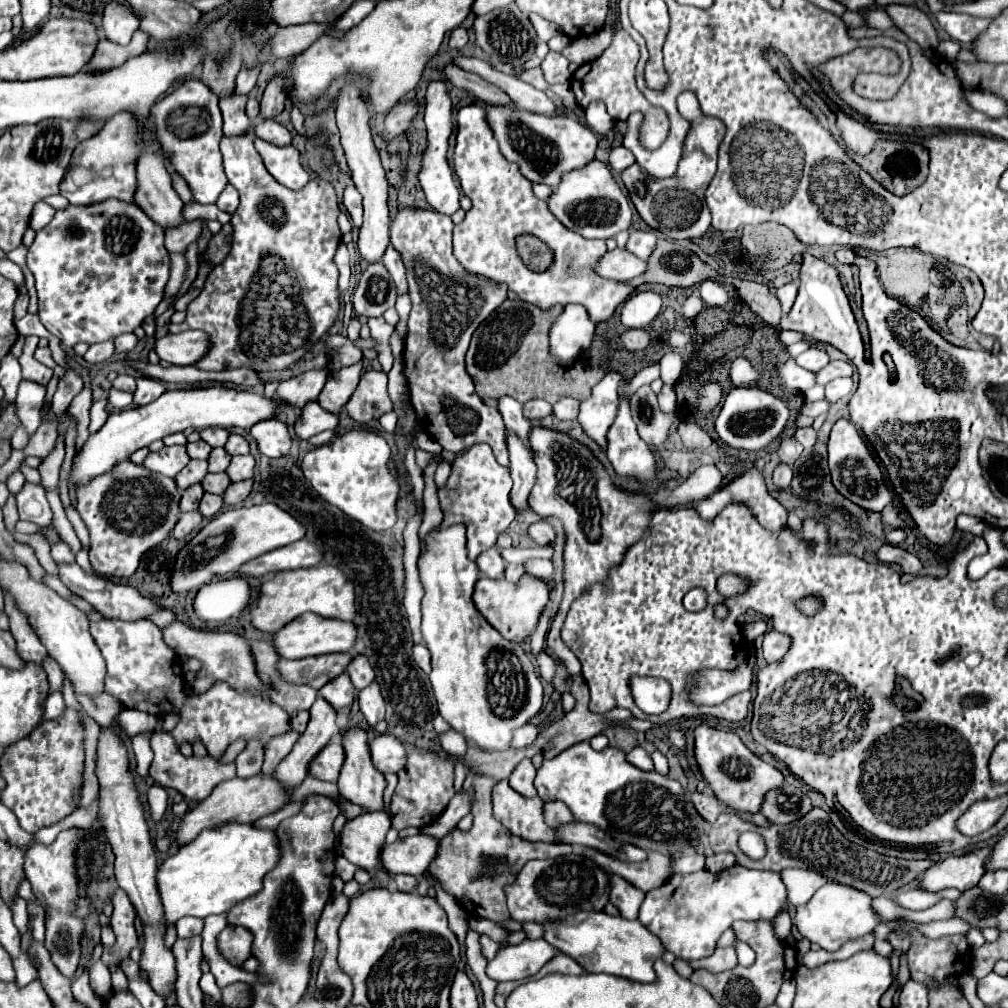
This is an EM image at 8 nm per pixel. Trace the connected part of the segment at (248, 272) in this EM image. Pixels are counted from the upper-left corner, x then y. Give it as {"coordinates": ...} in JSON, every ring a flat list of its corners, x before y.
{"coordinates":[[247,134,247,138,223,138,221,140,221,154,223,154,223,166,225,166,225,174,229,178,229,184,233,184,241,196,241,204,239,208,233,212,231,218,231,226,233,226,233,246,229,256,223,260,223,264,215,266,207,280,205,286,201,290,201,294,187,306,187,318,183,324,171,324,169,332,183,332,183,330,203,330,207,332,207,336,211,338,211,346,207,350,207,354,197,362,197,366,201,370,225,370,225,368,253,368,253,370,283,370,291,364,295,364,297,360,303,358,305,352,309,352,331,328,333,320,337,318,337,310,339,310,339,290,337,290,337,270,333,264,333,256,335,250,341,242,341,230,337,224,337,216,339,216,339,202,337,202,337,194,333,190,333,186,321,178,311,180,305,188,301,190,291,190,285,188,283,184,279,184,263,166,261,156,257,154,255,146,253,146,253,134]]}

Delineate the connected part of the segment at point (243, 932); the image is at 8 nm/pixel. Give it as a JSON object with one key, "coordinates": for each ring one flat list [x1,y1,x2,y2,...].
{"coordinates":[[227,926,217,936,217,948,221,956,235,968,241,968,243,962,251,958,251,946,253,946,253,934,243,926]]}

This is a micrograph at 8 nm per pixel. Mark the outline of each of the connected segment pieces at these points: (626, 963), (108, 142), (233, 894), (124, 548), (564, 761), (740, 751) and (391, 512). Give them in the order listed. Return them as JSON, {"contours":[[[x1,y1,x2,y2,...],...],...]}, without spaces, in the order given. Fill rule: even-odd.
{"contours":[[[605,912,575,914,563,922,545,924,545,936,563,954,575,958,591,974,613,974,635,982,653,982,655,960,663,958,667,948,663,942,649,932,639,920,625,920,621,916,609,916]],[[117,114,111,118,95,138,81,142,71,158,71,166,61,182,61,194,77,206,87,206,95,202,103,202,107,198,119,198,125,202,133,202,133,192,137,186,135,180,135,162,139,154,141,142,141,126,135,118,127,118,127,114]],[[227,822,211,830,203,830,199,838,185,844,175,856,169,856,161,866,157,874,157,884,161,890,161,900,165,908,165,920,167,924,177,922,183,916,197,916,207,918,211,914,225,914,239,902,259,894,263,890,263,876,277,866,281,858,281,844,275,830,257,828,255,824,237,824]],[[123,460,87,484,77,484,77,512,91,536,89,560,97,574,131,578,145,552,161,544,181,518,181,492,173,478]],[[585,740,551,760,543,760,537,770,535,788,543,802,563,800,575,820,591,822,605,834,611,834,611,838,649,852,657,850,681,856,689,844,699,844,707,832,705,820,687,800,679,782,657,772,635,770,635,766,625,760,625,754,611,746,597,752]],[[699,726,694,731,695,760,701,770,703,780,709,784,717,800,735,812,747,812,757,814,763,806,763,798,769,790,775,790,783,786,785,778,783,774,773,768,771,764,765,764,759,760,733,732,723,732,707,726]],[[349,430,343,436,337,436,333,442,307,452,301,468,311,486,327,502,343,510,353,520,359,520,363,526,383,532,397,520,395,504,399,494,399,484,387,470,387,458,389,444,383,436,369,430]]]}

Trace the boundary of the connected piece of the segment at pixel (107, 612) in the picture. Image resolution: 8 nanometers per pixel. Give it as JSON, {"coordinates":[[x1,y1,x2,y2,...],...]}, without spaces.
{"coordinates":[[59,564,59,578,61,582,75,592,77,596,85,598,89,604,93,604,105,618,119,618,119,620,127,620,127,622,137,622,137,620,147,620,151,614,155,614,157,610,161,610,151,598,143,596,141,592,137,592,133,586,123,586,123,584,115,584,115,582,105,582,101,578,89,576,85,574,77,564]]}

